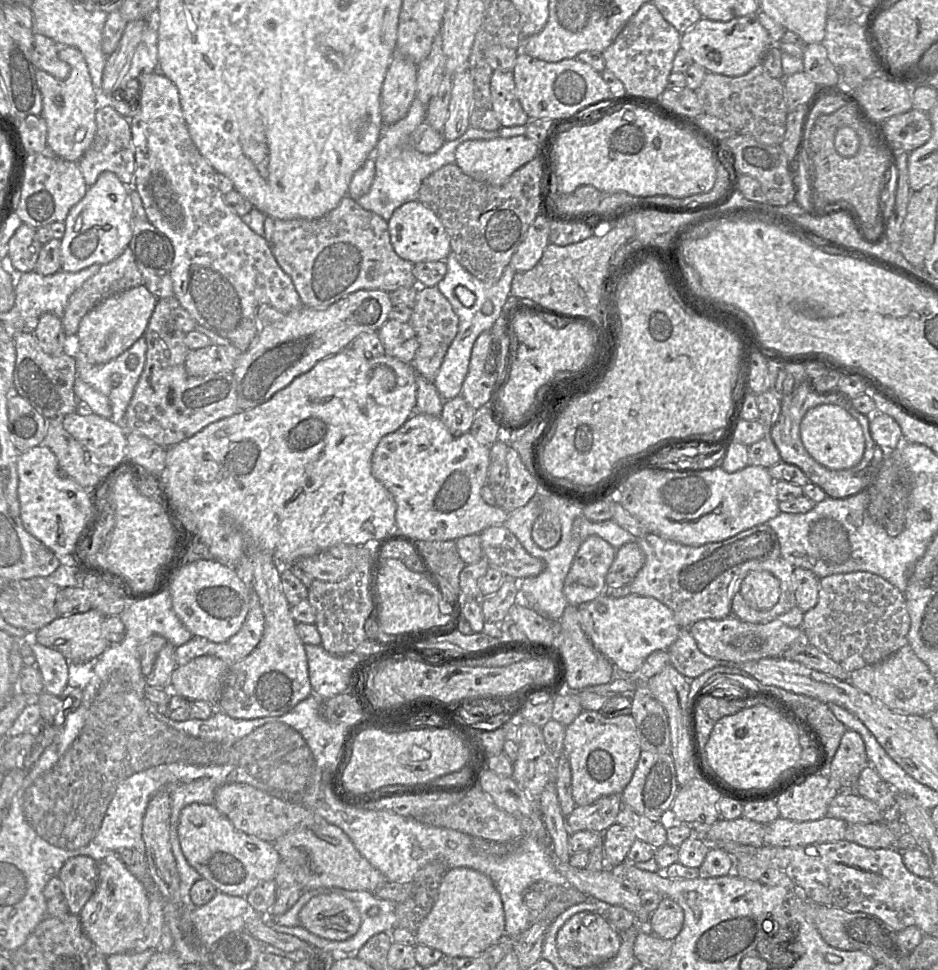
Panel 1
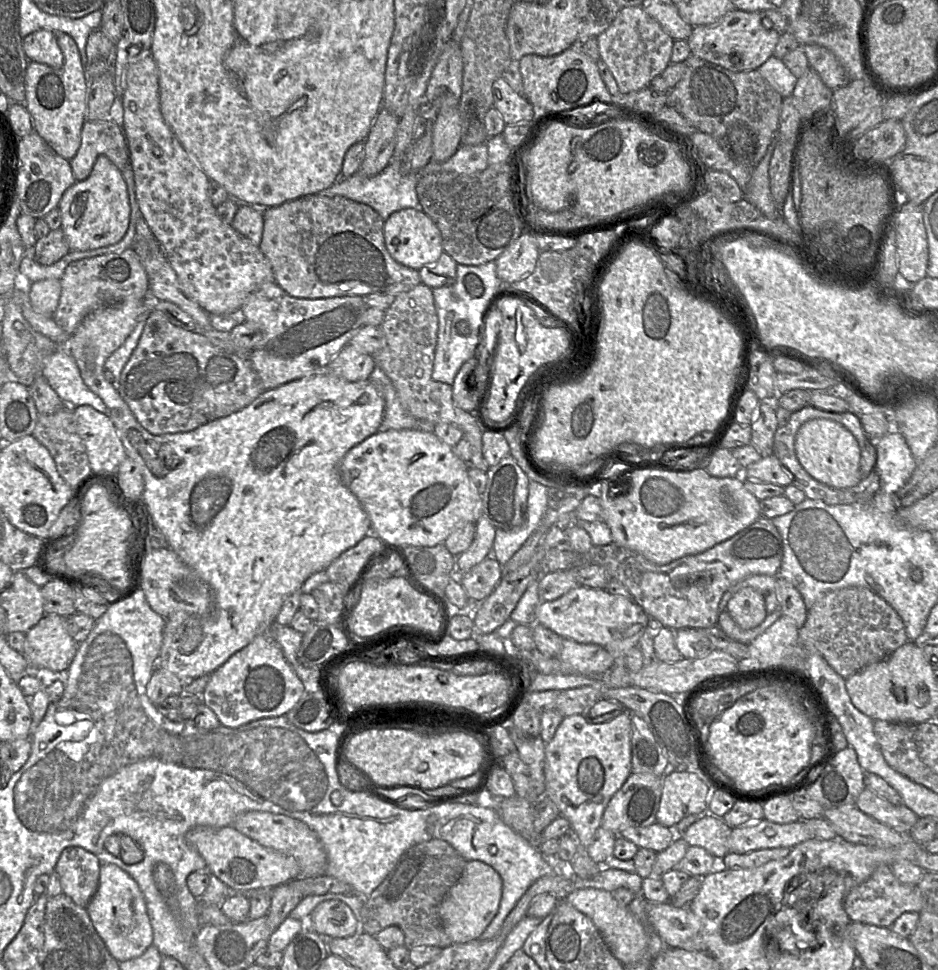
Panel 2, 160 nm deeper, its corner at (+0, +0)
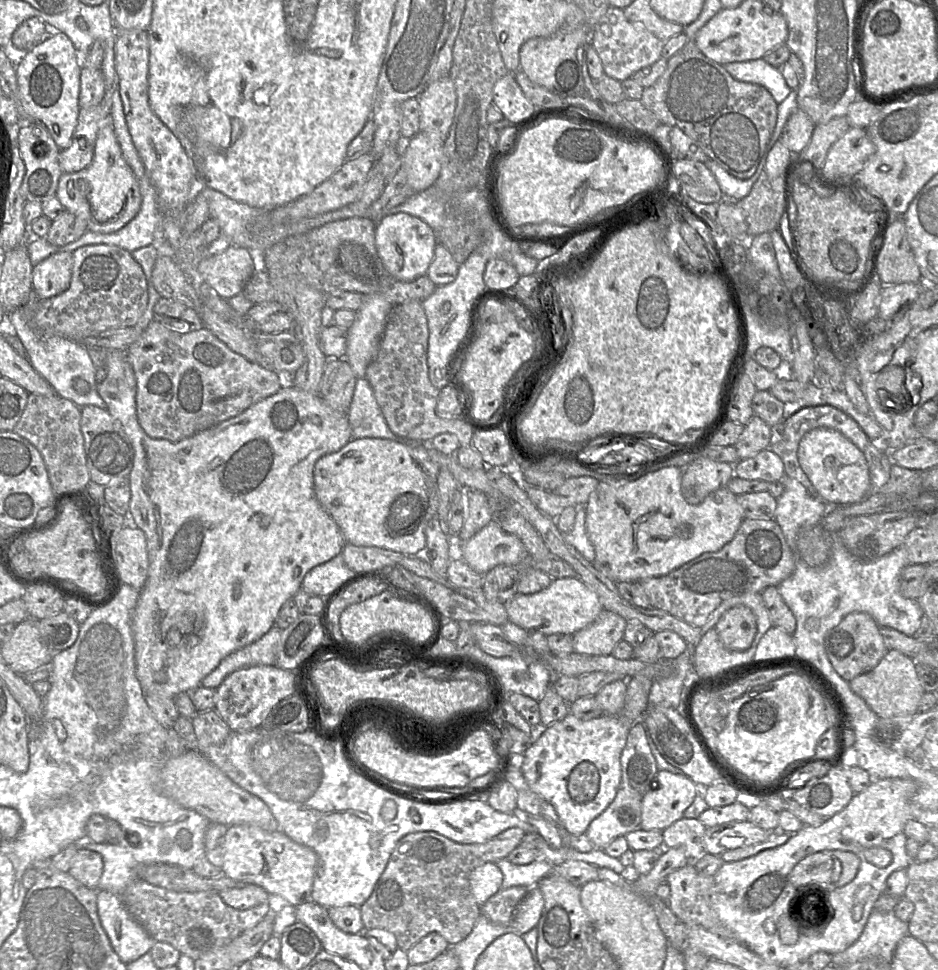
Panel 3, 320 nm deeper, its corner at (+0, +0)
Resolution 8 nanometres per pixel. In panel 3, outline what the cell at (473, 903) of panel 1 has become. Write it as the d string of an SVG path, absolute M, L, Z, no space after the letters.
M485 863L470 874L470 888L477 903L482 905L502 886L503 874L496 863Z

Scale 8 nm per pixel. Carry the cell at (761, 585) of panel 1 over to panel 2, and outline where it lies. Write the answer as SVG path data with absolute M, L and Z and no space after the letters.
M751 587L736 592L729 600L726 610L743 630L759 626L767 615L764 596Z

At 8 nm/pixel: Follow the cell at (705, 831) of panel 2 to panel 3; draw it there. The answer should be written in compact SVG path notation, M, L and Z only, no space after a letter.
M682 817L662 831L663 847L683 848L690 861L695 861L706 853L703 846L706 829L699 819Z

